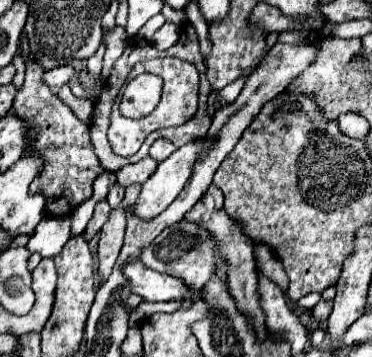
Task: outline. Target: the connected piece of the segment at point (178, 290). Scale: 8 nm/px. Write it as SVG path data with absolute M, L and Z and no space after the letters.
M129 261L123 265L123 275L131 283L131 293L143 301L175 301L175 299L201 299L201 291L191 291L171 275L157 273L145 267L141 261Z

